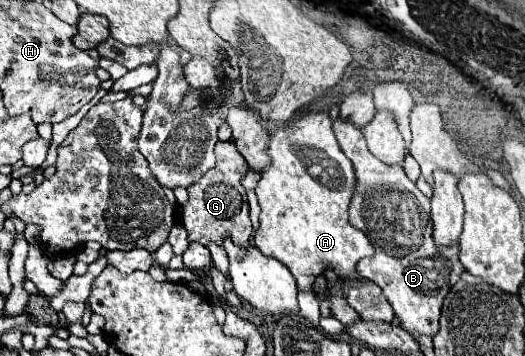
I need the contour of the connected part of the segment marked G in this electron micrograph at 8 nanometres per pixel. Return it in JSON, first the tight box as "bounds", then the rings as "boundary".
{"bounds":[182,141,252,247],"boundary":[[[218,141],[214,147],[214,155],[216,165],[206,175],[202,175],[202,179],[198,179],[188,187],[190,199],[182,209],[182,223],[188,229],[188,239],[200,245],[208,245],[210,241],[222,245],[222,239],[230,235],[234,243],[248,247],[252,223],[248,217],[246,191],[240,185],[242,177],[246,175],[246,159],[238,153],[236,145],[230,141]]]}

